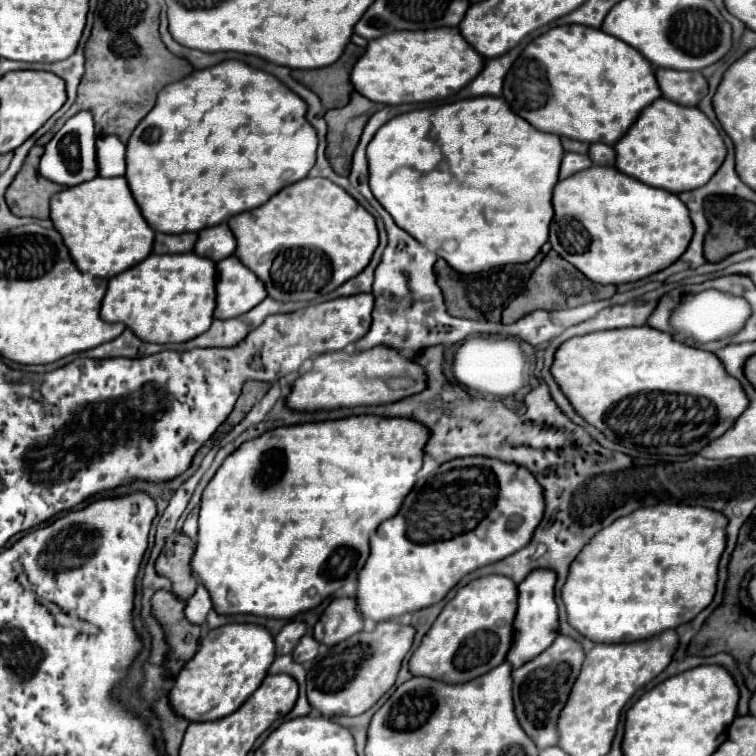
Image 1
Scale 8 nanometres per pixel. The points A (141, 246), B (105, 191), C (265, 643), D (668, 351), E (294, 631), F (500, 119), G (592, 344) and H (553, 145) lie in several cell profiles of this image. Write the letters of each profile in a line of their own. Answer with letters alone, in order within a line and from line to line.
A B
C
D G
E
F H

